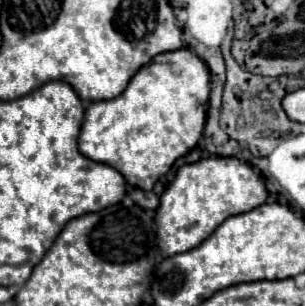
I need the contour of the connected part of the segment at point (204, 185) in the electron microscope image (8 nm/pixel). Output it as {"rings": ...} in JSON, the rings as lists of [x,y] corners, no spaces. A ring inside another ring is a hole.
{"rings":[[[205,157],[197,163],[183,165],[175,181],[161,195],[157,209],[157,235],[163,257],[189,251],[203,243],[227,217],[253,211],[267,201],[263,177],[237,157]]]}

